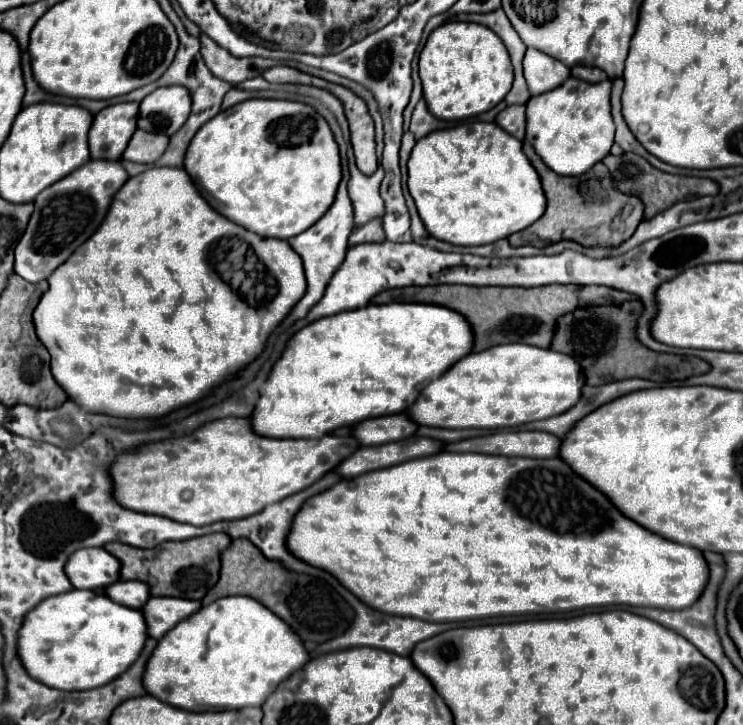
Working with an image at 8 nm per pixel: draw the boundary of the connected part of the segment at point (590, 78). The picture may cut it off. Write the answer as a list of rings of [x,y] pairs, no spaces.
[[[573,66],[571,76],[587,80],[587,82],[603,82],[603,80],[607,80],[607,74],[603,70],[599,70],[599,68],[593,68],[593,66]]]

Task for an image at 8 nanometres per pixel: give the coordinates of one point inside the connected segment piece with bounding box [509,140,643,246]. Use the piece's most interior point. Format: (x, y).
(588, 209)

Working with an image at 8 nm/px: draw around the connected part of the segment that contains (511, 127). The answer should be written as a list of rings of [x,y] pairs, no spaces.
[[[515,104],[515,106],[507,106],[505,110],[501,110],[495,118],[495,122],[509,132],[511,136],[515,136],[517,140],[523,140],[525,136],[525,106],[523,104]]]

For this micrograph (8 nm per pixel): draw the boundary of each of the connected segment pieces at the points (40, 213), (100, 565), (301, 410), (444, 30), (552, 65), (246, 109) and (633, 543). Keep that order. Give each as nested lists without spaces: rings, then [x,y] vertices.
[[[89,160],[83,168],[77,168],[51,188],[45,188],[35,198],[35,212],[15,248],[15,272],[33,284],[47,280],[51,272],[101,226],[113,196],[127,178],[119,160]]]
[[[83,548],[75,550],[67,564],[65,574],[73,588],[103,590],[119,580],[119,560],[111,556],[105,548]]]
[[[383,304],[325,316],[295,332],[267,380],[259,386],[259,400],[251,414],[255,434],[267,438],[319,438],[335,428],[355,422],[405,412],[419,392],[451,364],[471,352],[473,336],[467,320],[433,304]]]
[[[475,22],[437,26],[419,58],[423,98],[441,120],[465,120],[495,108],[511,90],[513,68],[505,44],[491,28]]]
[[[527,48],[523,58],[523,70],[531,96],[549,92],[569,78],[569,66],[535,48]]]
[[[263,98],[235,104],[235,108],[223,110],[219,116],[203,124],[187,148],[185,170],[203,198],[217,212],[259,236],[281,240],[293,238],[311,228],[333,204],[343,178],[339,146],[327,120],[309,104]]]
[[[437,452],[435,456],[425,456],[419,460],[407,460],[403,464],[391,466],[391,468],[381,468],[351,478],[351,480],[341,480],[335,486],[331,486],[325,492],[319,492],[315,496],[311,496],[303,508],[299,508],[297,516],[295,516],[295,524],[291,524],[291,538],[287,538],[287,548],[291,548],[291,552],[295,552],[295,556],[299,556],[299,560],[307,562],[309,566],[321,568],[325,572],[329,572],[331,576],[335,576],[349,592],[353,592],[363,604],[387,612],[387,614],[397,614],[397,616],[415,616],[419,620],[431,620],[431,622],[457,622],[457,620],[473,620],[473,618],[485,618],[485,616],[501,616],[501,614],[549,614],[549,612],[569,612],[569,610],[577,610],[577,608],[587,608],[587,606],[608,606],[608,605],[629,605],[629,606],[655,606],[655,608],[667,608],[667,610],[679,610],[679,608],[687,608],[691,606],[699,592],[703,592],[705,584],[707,584],[707,562],[703,560],[703,554],[691,546],[683,546],[671,540],[665,540],[645,528],[641,528],[639,524],[635,524],[633,520],[625,518],[611,502],[607,496],[603,496],[599,490],[595,490],[591,484],[587,484],[583,478],[579,478],[563,460],[559,458],[547,458],[547,460],[535,460],[535,458],[507,458],[507,456],[489,456],[489,454],[455,454],[455,452]]]

